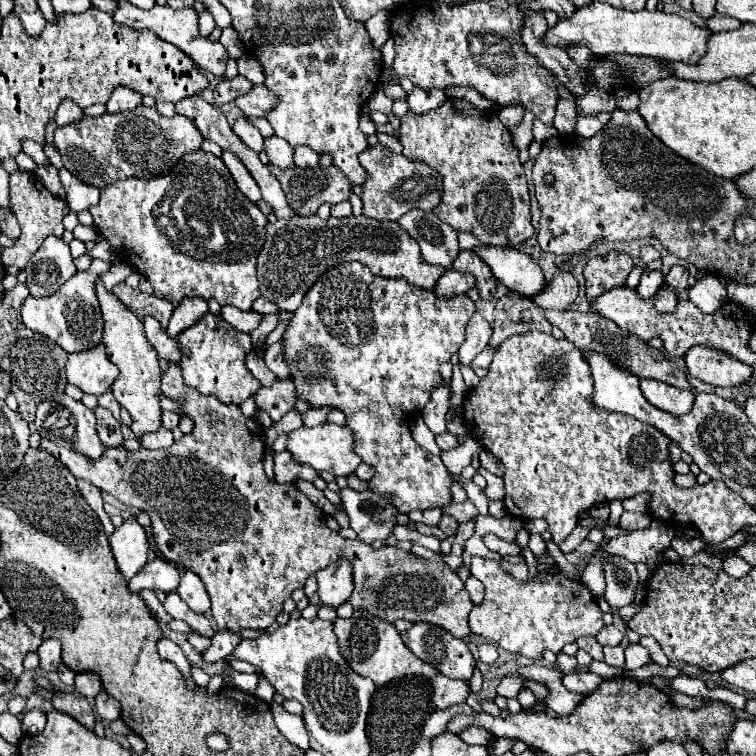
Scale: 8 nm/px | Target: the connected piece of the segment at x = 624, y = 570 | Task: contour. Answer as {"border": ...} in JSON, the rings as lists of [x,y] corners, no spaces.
{"border":[[[610,556],[604,562],[604,572],[606,572],[604,600],[612,608],[622,608],[632,604],[638,588],[636,566],[622,556]]]}

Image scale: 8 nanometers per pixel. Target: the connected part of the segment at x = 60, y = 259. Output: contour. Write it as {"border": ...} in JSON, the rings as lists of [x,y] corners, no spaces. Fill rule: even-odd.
{"border":[[[48,236],[26,264],[26,286],[32,296],[52,296],[76,274],[70,248],[62,238]]]}

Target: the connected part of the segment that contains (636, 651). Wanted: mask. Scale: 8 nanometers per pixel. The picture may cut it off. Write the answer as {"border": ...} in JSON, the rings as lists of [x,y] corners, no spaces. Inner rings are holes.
{"border":[[[628,644],[626,648],[626,662],[624,662],[624,670],[636,670],[644,664],[650,662],[650,654],[644,646],[640,644]]]}

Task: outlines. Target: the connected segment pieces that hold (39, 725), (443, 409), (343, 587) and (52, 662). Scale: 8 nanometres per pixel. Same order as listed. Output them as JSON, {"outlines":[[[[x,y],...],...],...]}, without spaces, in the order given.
{"outlines":[[[[26,710],[24,718],[22,718],[22,730],[26,734],[38,734],[42,732],[46,724],[46,714],[42,710]]],[[[440,384],[434,392],[426,408],[422,410],[422,418],[426,426],[434,432],[434,436],[446,432],[446,412],[448,412],[448,400],[450,400],[450,386]]],[[[338,560],[336,564],[320,570],[316,574],[316,580],[320,602],[330,608],[338,608],[340,604],[344,604],[354,590],[352,566],[348,560]]],[[[54,638],[42,640],[40,648],[36,650],[36,654],[40,656],[40,668],[46,670],[46,672],[54,672],[62,662],[60,652],[62,652],[62,648],[60,648],[58,640],[54,640]]]]}

